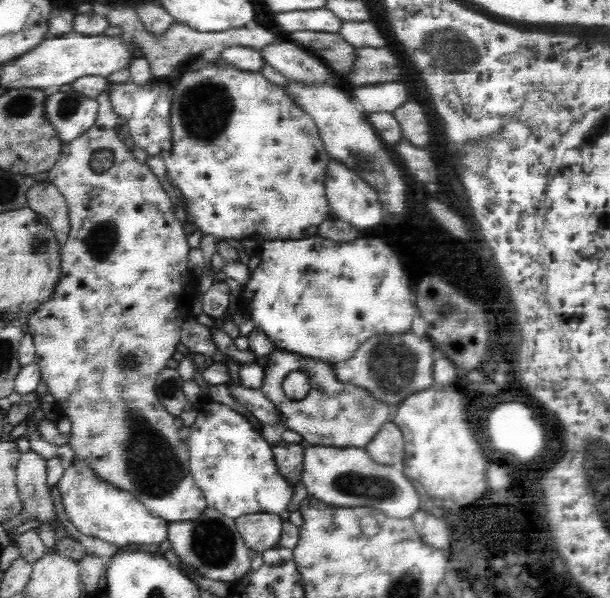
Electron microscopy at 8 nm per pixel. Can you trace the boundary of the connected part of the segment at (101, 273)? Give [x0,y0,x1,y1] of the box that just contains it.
[23,83,207,522]

